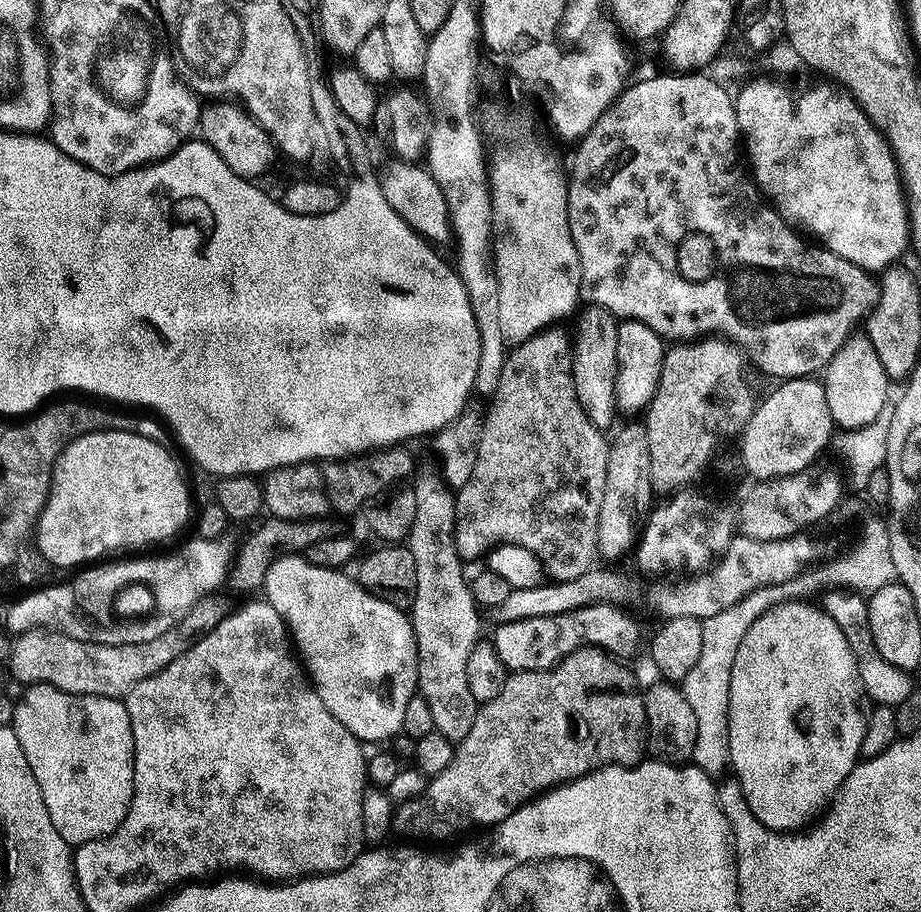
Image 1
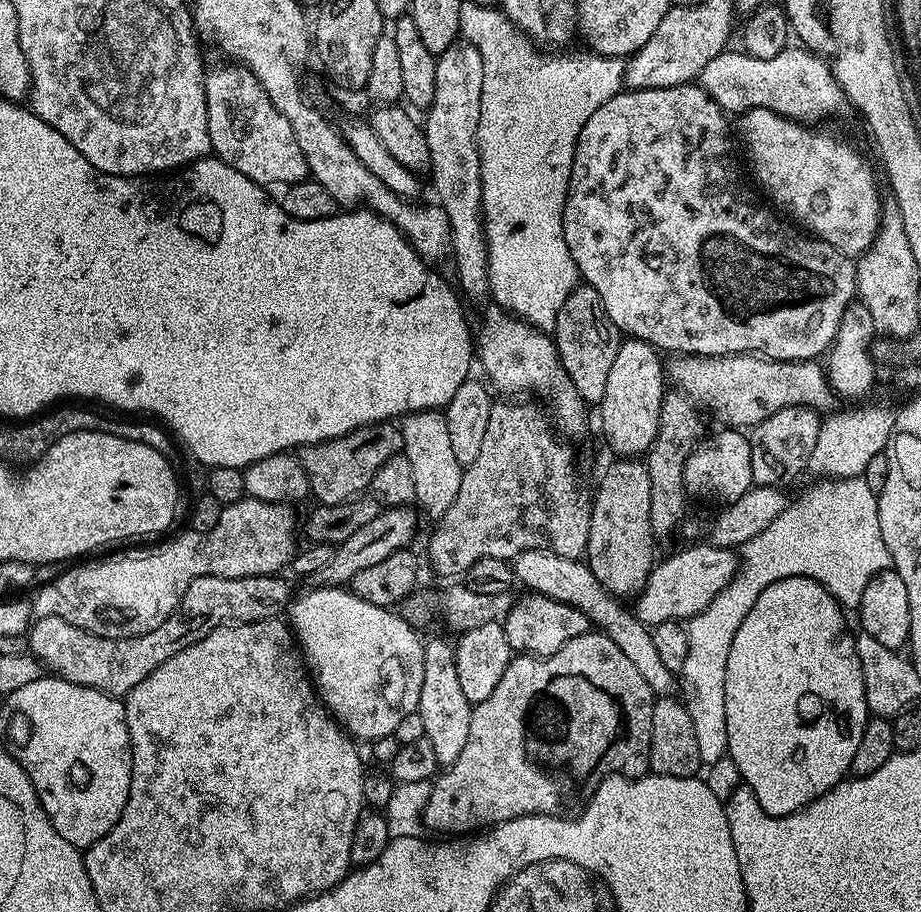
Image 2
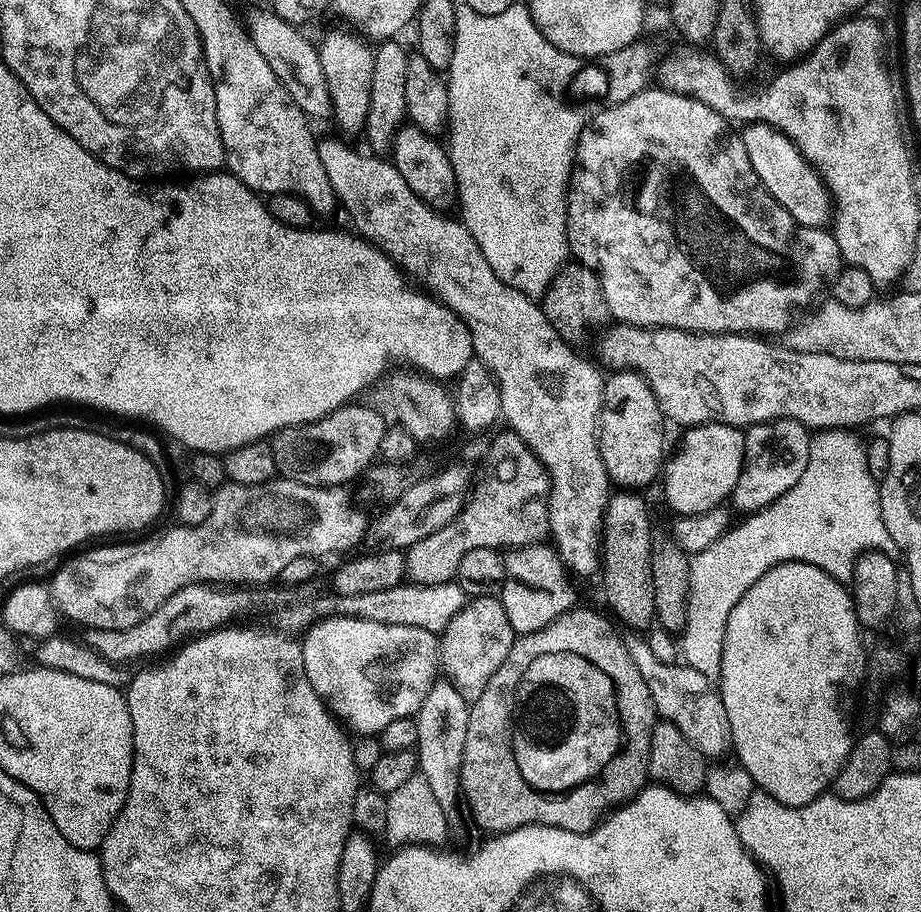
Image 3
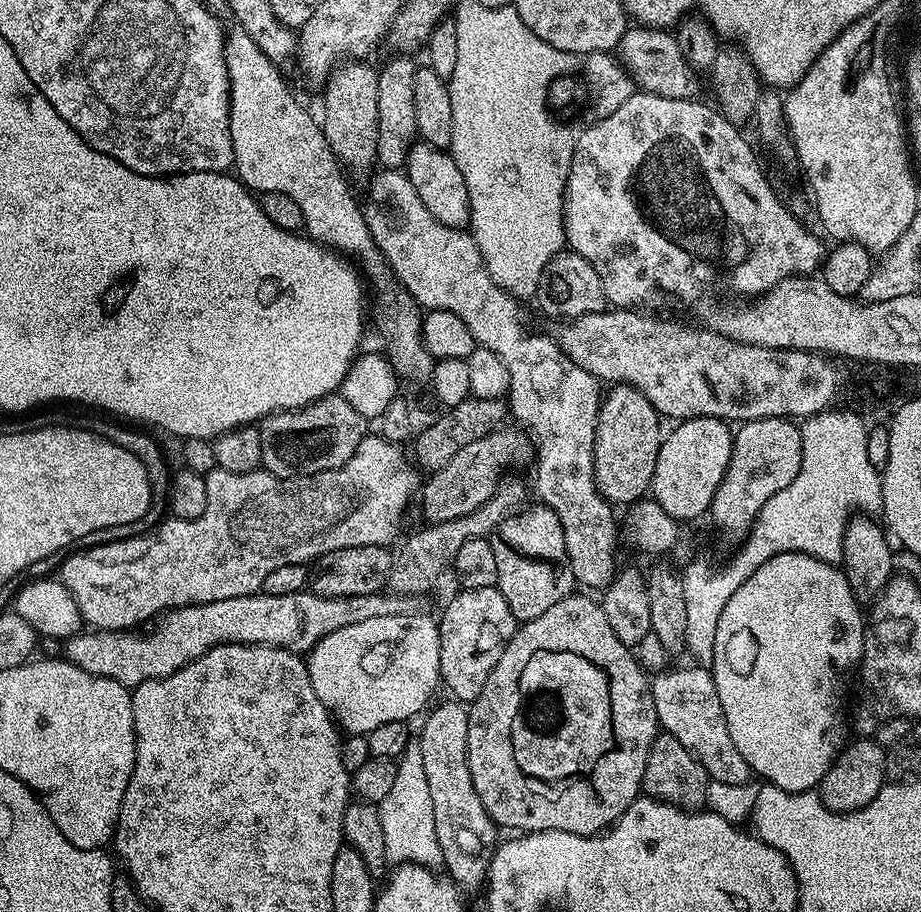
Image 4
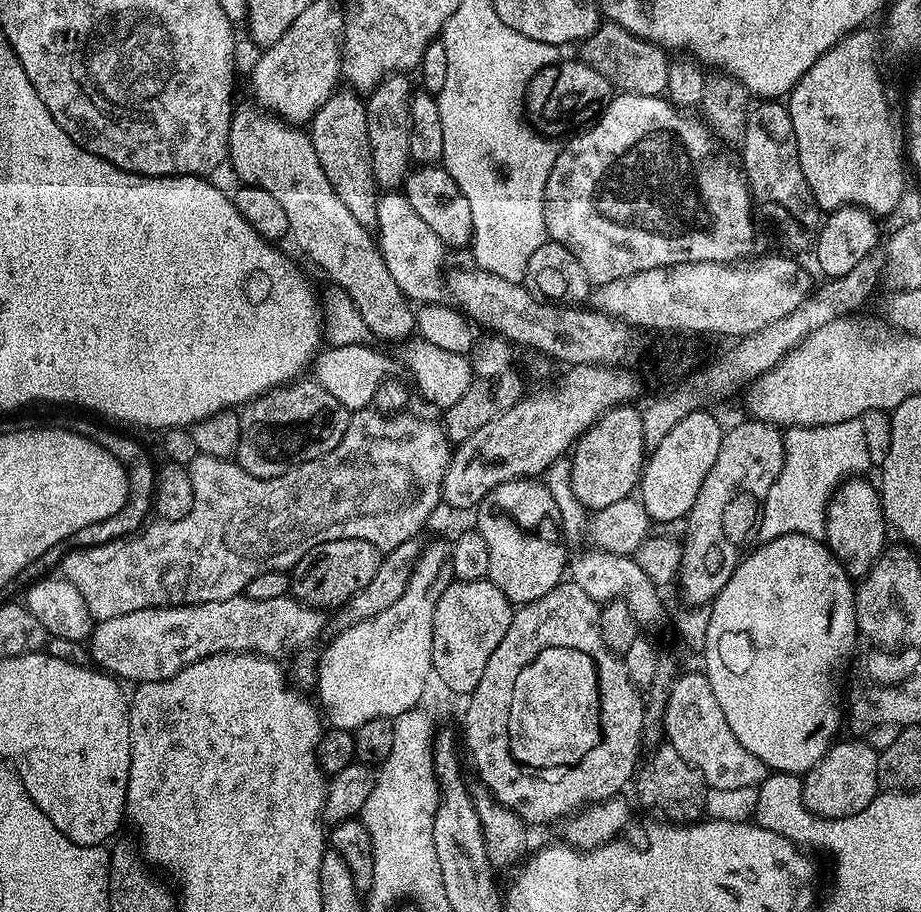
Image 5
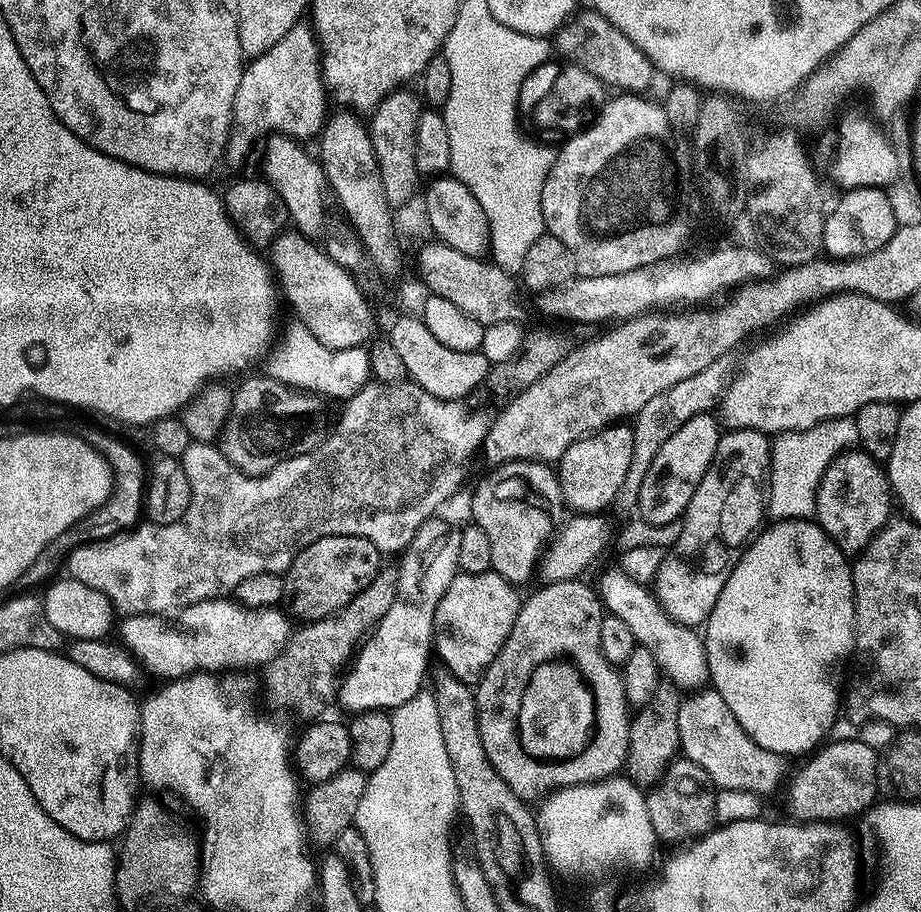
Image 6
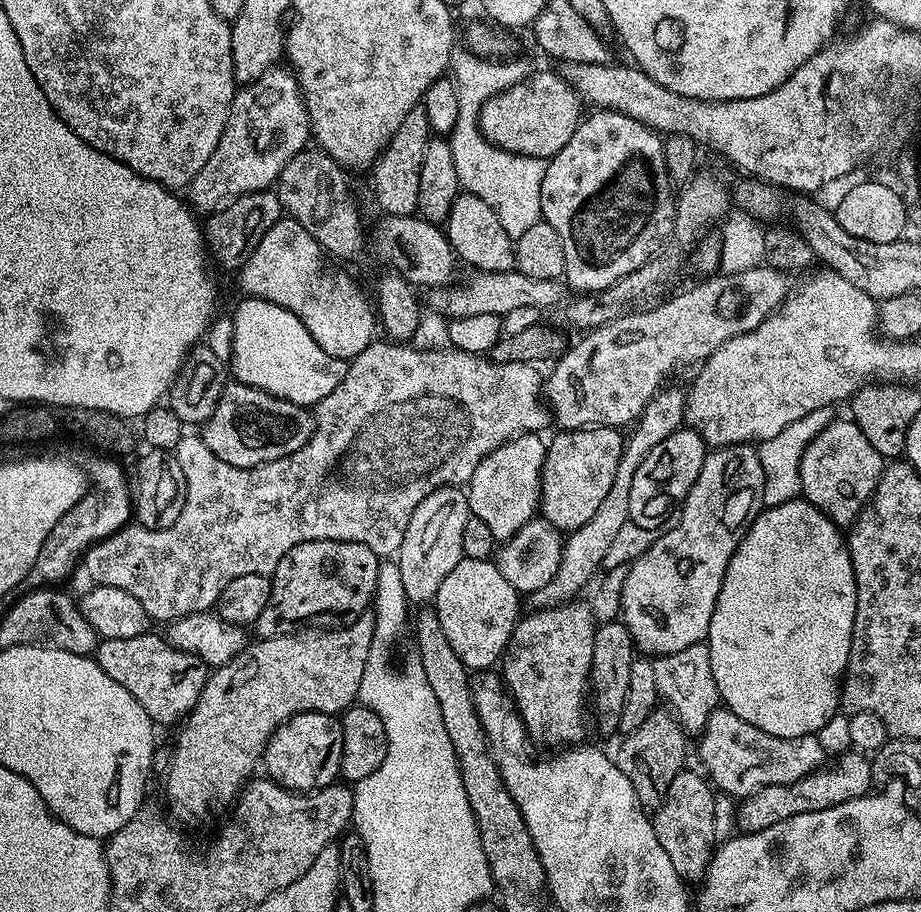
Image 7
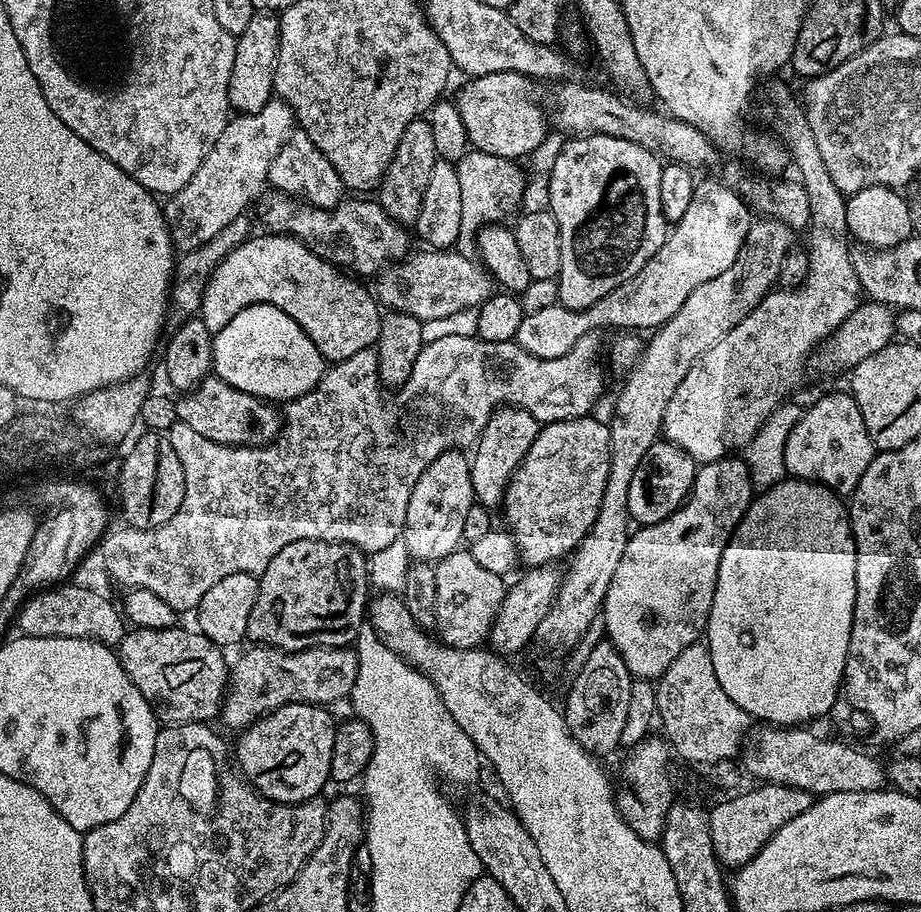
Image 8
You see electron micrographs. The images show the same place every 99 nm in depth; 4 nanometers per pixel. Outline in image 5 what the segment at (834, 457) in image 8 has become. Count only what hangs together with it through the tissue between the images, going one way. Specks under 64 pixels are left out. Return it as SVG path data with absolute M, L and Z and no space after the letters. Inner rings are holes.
M849 478L840 485L828 501L828 513L824 519L823 539L828 549L840 560L848 575L862 578L876 565L876 560L886 547L884 541L884 506L880 501L880 489L864 478Z

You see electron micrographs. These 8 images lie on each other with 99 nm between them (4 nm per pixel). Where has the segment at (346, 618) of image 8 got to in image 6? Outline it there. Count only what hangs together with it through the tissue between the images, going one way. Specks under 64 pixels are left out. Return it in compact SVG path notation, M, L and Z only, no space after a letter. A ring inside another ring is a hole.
M327 536L310 542L294 558L284 576L286 612L293 621L321 620L342 610L380 573L382 554L366 538L357 536Z

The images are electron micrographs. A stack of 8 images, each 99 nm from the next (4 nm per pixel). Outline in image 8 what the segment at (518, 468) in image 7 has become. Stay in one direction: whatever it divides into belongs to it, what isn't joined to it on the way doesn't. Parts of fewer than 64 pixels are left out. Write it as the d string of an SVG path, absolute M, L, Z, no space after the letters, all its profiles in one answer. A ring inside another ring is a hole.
M501 406L493 412L470 452L470 482L475 503L489 510L499 509L503 505L508 482L518 470L526 450L530 450L534 438L538 438L541 427L534 414L521 412L519 408Z

